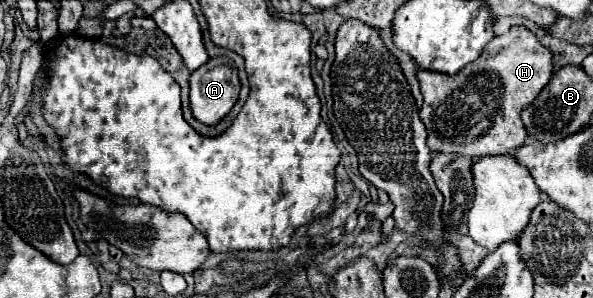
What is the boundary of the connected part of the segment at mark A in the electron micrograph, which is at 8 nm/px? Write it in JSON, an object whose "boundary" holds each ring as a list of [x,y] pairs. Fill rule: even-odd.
{"boundary":[[[211,58],[199,72],[189,78],[191,112],[197,122],[215,126],[229,114],[239,96],[237,68],[229,66],[225,58]]]}

